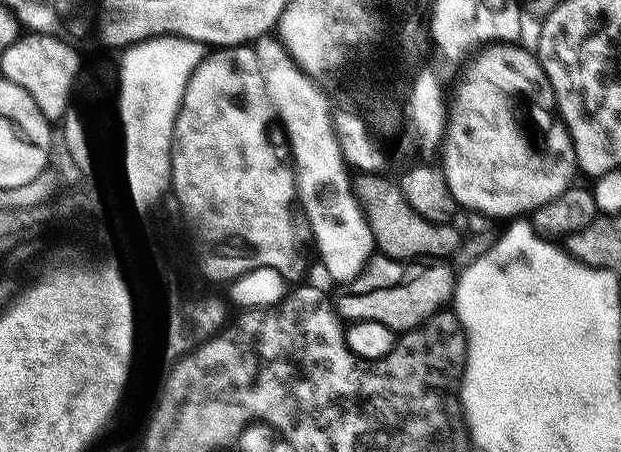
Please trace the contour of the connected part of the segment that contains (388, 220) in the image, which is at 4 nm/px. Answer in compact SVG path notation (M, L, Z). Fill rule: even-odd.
M362 174L356 180L358 199L362 201L362 208L366 211L366 219L370 223L377 251L379 253L383 252L386 256L391 256L391 258L386 258L394 262L402 262L398 260L418 260L421 256L430 256L426 258L453 257L454 251L464 241L464 233L462 234L461 230L457 228L457 223L437 224L436 222L428 222L428 218L420 218L420 214L416 214L416 210L412 210L412 206L408 206L401 187L395 181L393 184L392 181L385 180L384 177L385 175L382 174Z

